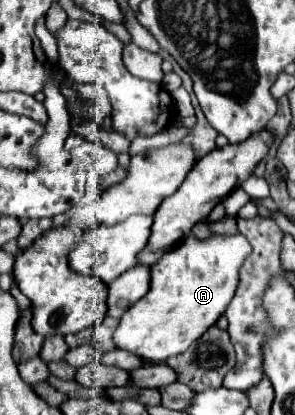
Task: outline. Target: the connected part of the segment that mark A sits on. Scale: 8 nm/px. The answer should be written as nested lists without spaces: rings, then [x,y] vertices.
[[[213,234],[209,240],[187,236],[175,250],[169,250],[151,266],[151,288],[121,316],[111,338],[115,348],[127,350],[151,364],[183,354],[227,310],[237,290],[239,268],[249,252],[251,246],[243,234],[233,238]]]

